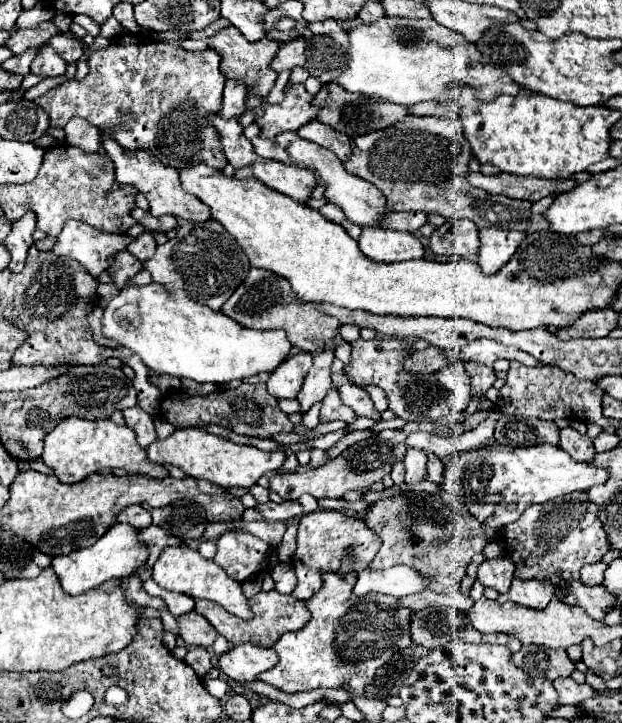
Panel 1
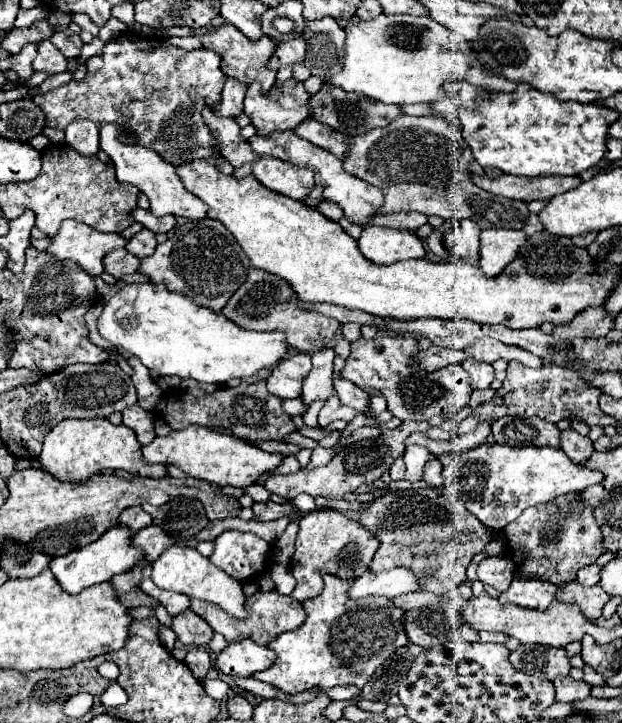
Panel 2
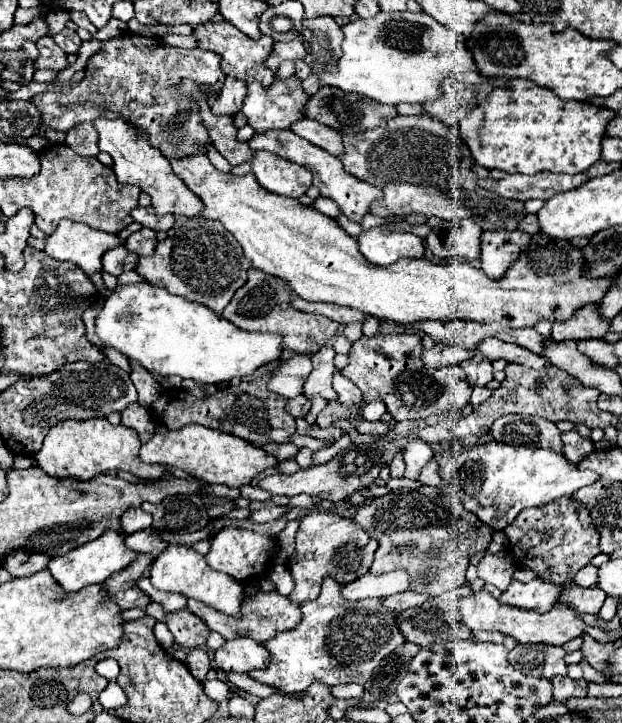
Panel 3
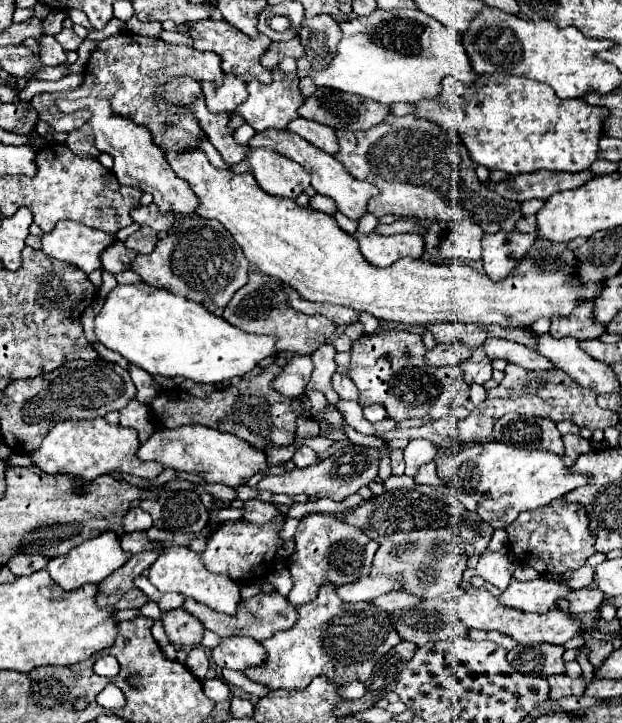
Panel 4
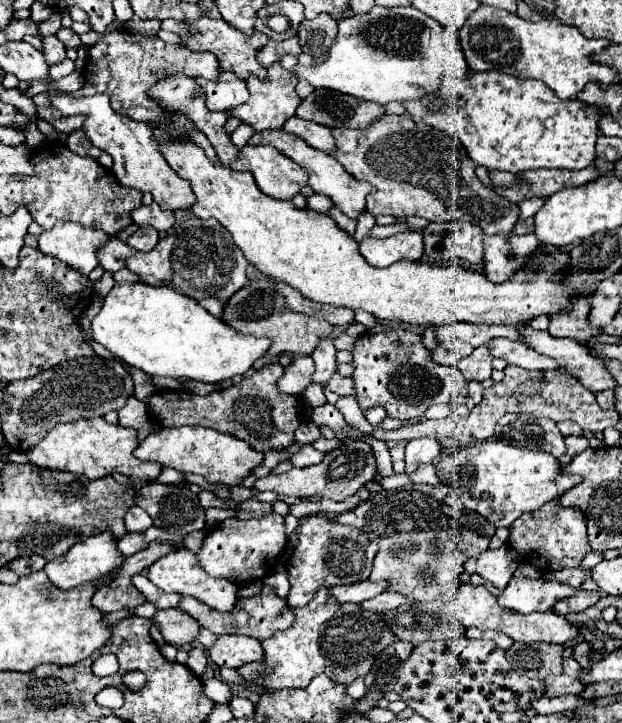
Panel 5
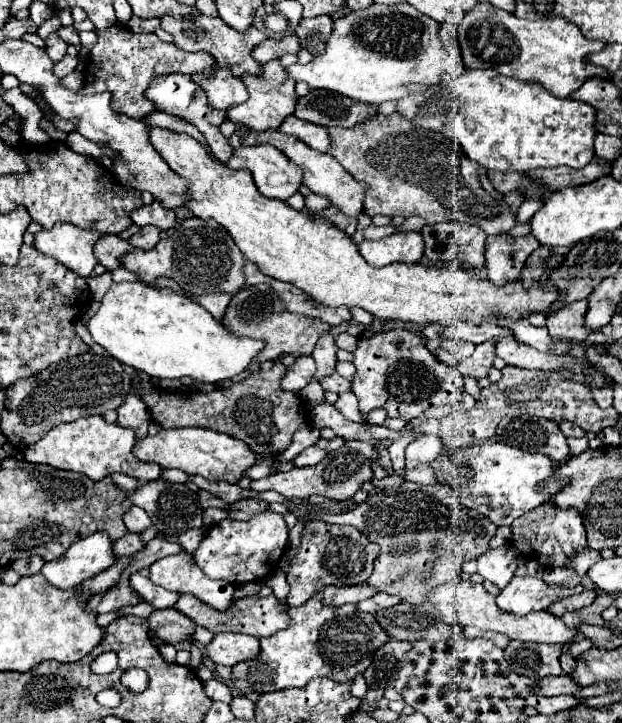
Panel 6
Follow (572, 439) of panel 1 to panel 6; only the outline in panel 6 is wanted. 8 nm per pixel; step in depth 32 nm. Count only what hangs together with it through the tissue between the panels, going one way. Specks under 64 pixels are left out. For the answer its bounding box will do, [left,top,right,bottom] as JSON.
[568,438,588,456]

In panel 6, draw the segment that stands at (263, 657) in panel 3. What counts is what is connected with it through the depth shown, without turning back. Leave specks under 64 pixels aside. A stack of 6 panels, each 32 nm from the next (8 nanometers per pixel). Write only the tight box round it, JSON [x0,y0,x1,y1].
[204,632,260,666]

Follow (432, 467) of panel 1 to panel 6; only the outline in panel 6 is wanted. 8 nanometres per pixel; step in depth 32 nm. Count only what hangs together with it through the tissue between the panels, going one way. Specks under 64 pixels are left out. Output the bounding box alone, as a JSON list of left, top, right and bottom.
[404,464,436,484]

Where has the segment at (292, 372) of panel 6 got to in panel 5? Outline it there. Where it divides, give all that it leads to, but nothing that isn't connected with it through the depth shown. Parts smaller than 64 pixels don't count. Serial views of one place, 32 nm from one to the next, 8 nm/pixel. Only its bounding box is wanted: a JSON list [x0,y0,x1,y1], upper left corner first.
[278,356,314,396]

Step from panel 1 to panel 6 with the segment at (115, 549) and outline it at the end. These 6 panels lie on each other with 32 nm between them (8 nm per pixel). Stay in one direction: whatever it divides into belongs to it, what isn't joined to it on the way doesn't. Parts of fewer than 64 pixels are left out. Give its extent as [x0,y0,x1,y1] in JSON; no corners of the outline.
[42,532,116,590]

